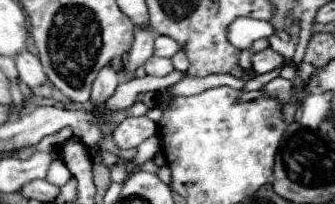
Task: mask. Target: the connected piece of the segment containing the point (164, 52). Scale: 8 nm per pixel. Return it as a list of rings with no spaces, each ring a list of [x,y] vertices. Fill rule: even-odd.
[[[158,36],[154,40],[154,54],[156,56],[164,56],[164,58],[172,58],[176,52],[180,50],[180,44],[168,36]]]

